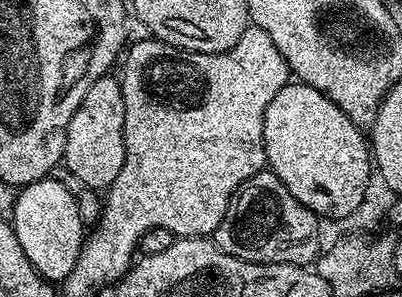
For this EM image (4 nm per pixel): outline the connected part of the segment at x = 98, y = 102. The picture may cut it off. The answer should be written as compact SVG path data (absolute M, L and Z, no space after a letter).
M103 76L91 83L91 87L87 87L87 95L83 95L83 103L79 103L75 115L71 115L71 123L65 132L63 165L64 168L69 168L69 173L78 181L78 186L105 191L111 183L115 183L115 175L123 171L124 114L123 91L116 76Z

